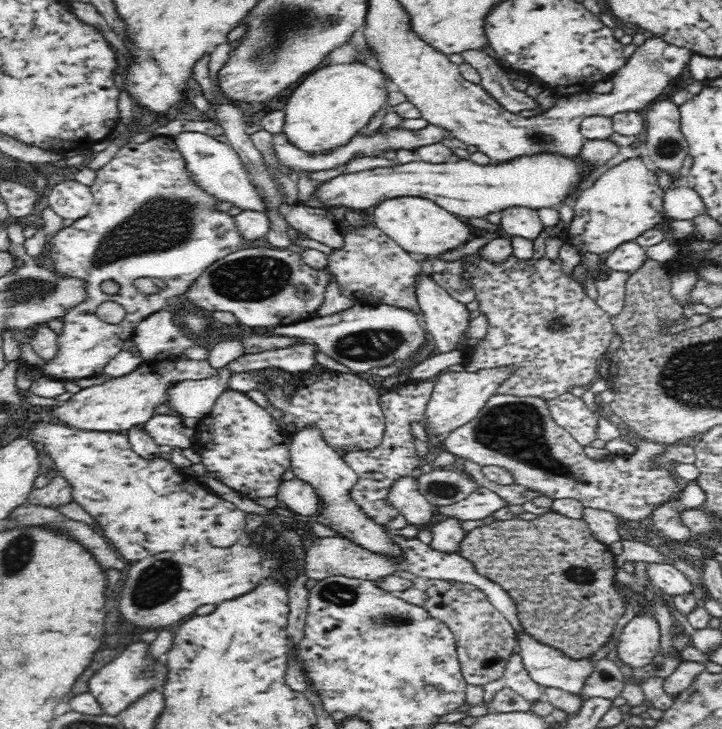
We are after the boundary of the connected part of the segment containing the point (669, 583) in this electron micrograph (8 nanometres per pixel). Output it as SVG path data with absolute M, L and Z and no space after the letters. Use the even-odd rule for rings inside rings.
M648 562L645 566L645 572L651 583L670 597L678 596L678 594L699 593L696 586L674 565Z

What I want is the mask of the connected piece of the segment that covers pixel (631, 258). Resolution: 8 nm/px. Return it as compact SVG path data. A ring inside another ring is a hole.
M635 240L622 243L613 251L602 256L604 268L618 272L636 273L647 258L646 247L640 246Z

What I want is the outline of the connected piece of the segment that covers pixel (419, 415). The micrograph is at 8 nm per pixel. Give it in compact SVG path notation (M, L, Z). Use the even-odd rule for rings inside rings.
M423 381L416 384L408 382L400 386L398 390L380 387L380 406L385 416L385 432L382 444L372 450L360 452L342 452L346 463L350 465L358 475L356 486L350 492L350 497L358 503L358 506L377 524L386 525L392 518L396 518L399 512L388 500L390 487L400 478L411 474L414 468L419 468L420 457L414 449L414 435L410 430L411 422L424 424L426 405L431 397L434 382Z

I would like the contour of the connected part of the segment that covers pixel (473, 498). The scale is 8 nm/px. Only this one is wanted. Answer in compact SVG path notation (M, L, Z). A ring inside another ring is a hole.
M478 487L460 502L434 507L434 512L442 516L451 516L458 521L480 520L492 515L496 510L504 508L506 501L495 492L484 487Z

